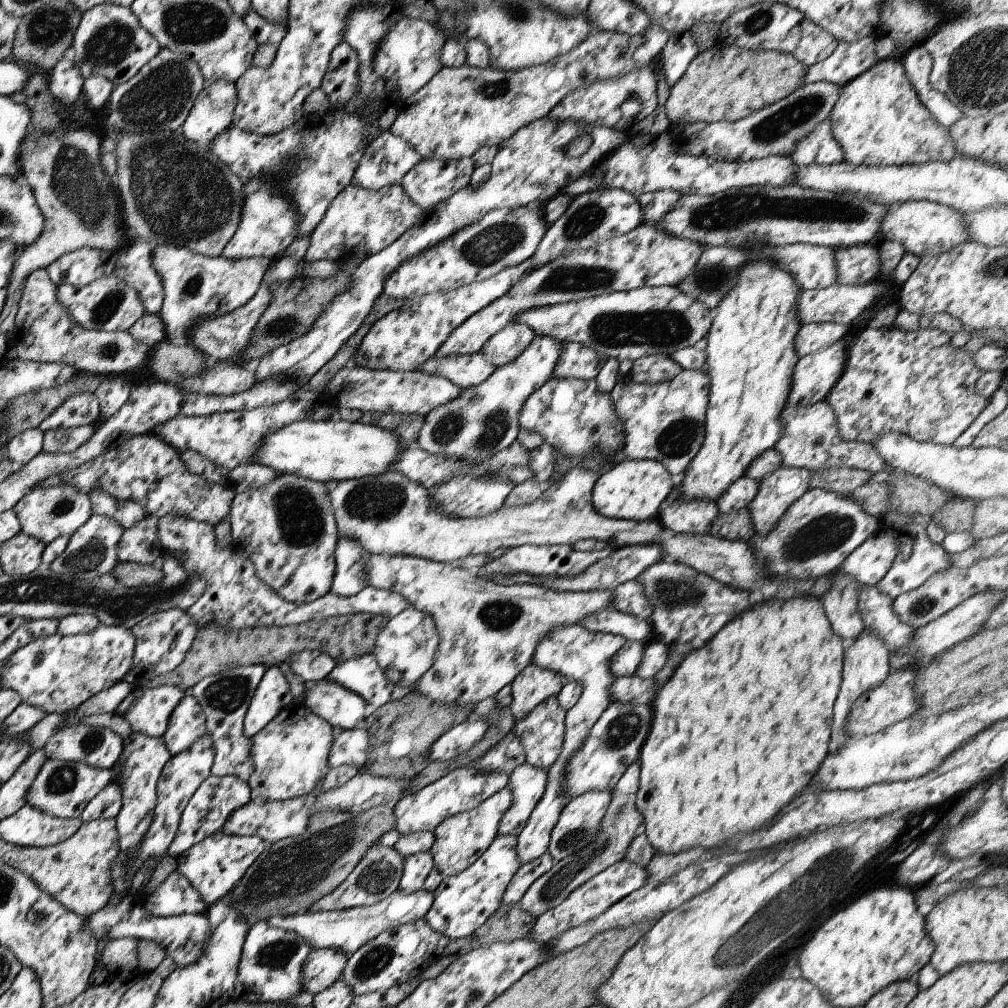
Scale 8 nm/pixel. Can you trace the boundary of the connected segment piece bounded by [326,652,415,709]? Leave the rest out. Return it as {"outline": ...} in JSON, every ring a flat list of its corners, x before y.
{"outline":[[373,652,336,665,326,679,353,690,377,709,415,690,415,685,401,687,388,680]]}

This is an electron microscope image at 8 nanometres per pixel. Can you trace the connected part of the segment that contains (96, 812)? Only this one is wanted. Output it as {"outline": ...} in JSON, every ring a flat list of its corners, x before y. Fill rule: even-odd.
{"outline":[[111,782,99,792,80,813,82,822,96,819,115,819,123,805,123,794,120,787]]}

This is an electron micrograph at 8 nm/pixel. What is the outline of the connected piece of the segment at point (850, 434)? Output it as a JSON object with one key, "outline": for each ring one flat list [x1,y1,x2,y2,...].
{"outline":[[868,326,858,337,856,342,852,344,852,348,847,350,847,359,841,377,833,384,827,397,824,399,833,408,834,414,837,418,837,427,840,436,845,441,858,441,863,443,872,443,876,438,882,436,884,433,900,433,908,435,910,438,917,441,928,443,930,441,945,445,952,445,953,442,974,422,974,419,984,410,984,407,989,403,989,399,984,398,977,393,975,384,977,380,986,373,982,370,974,360,974,353,964,350,963,348,956,348,951,343,952,335,938,330,937,328,923,328,915,331,905,331,894,327,882,327,879,329]]}

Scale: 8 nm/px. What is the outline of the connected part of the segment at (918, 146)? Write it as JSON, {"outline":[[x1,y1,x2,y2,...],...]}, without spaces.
{"outline":[[882,59,866,72,840,88,838,100,831,110,830,122,834,138,843,150,843,160,853,165,885,167,921,165,932,161,948,162,954,158,954,141,949,128,941,125,921,103,900,62]]}

